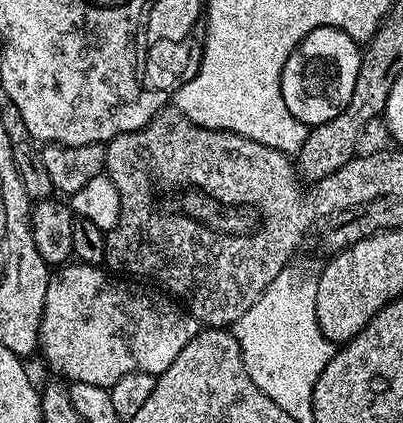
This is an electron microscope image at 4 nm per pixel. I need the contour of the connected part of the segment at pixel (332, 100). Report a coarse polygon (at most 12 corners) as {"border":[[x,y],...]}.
{"border":[[340,29],[308,33],[282,70],[288,113],[332,121],[362,58]]}

